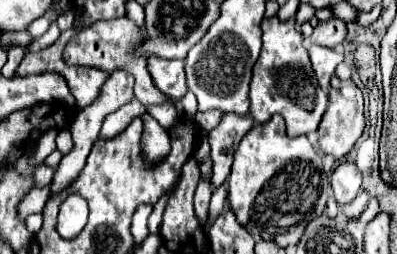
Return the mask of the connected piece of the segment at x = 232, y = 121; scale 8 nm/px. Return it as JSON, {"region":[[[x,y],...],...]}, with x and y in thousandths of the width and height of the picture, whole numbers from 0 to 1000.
{"region":[[[564,445],[549,500],[524,524],[529,618],[534,618],[534,736],[549,744],[579,689],[584,610],[605,547],[635,508],[640,469],[630,453],[605,461],[589,445]]]}

